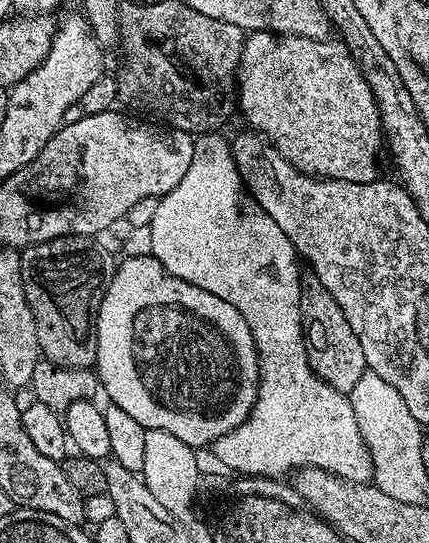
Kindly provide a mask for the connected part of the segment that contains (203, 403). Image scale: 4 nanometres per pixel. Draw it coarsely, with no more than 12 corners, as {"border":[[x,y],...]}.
{"border":[[124,258],[96,321],[107,401],[211,447],[250,416],[234,304]]}

